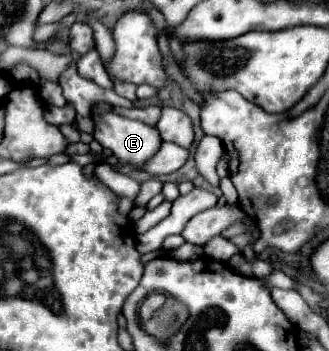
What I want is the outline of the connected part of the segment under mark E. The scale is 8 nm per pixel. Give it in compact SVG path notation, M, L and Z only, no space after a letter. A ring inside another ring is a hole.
M96 106L94 114L92 114L92 120L94 120L94 138L106 148L110 150L122 166L128 166L132 170L142 170L144 164L158 152L160 144L162 144L162 138L160 138L160 132L156 126L146 126L144 122L140 120L130 120L130 118L120 118L118 114L112 114L110 112L110 106Z

